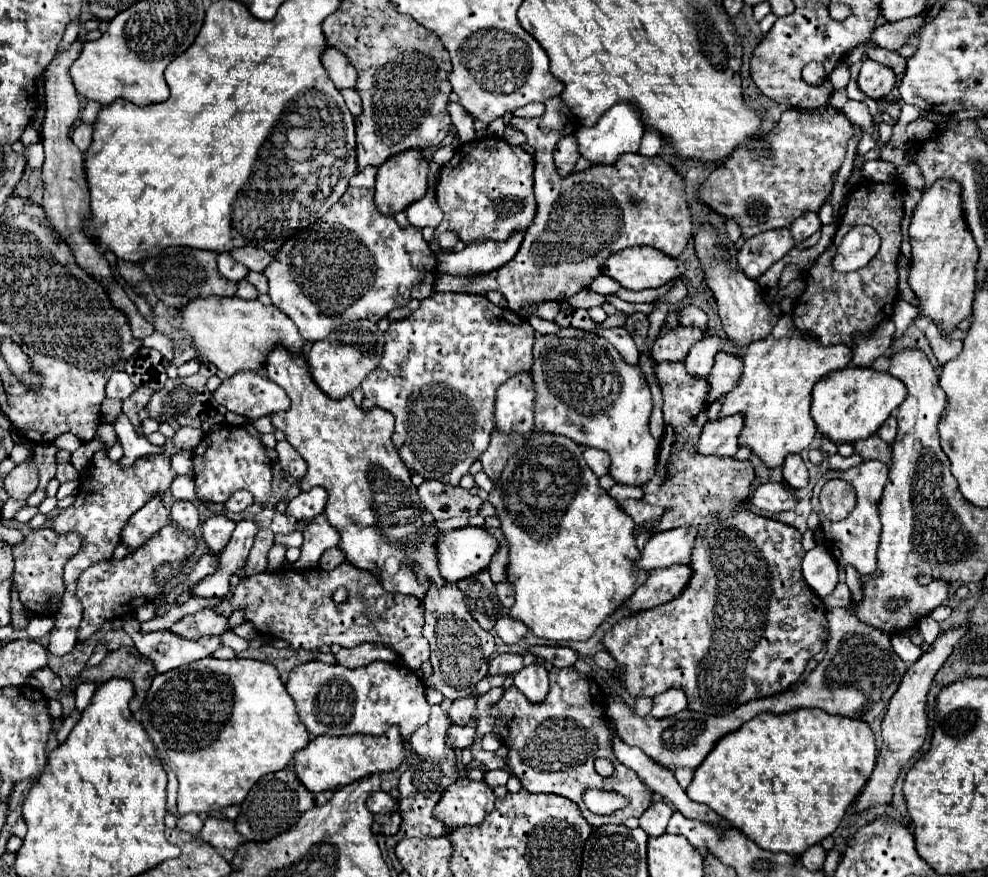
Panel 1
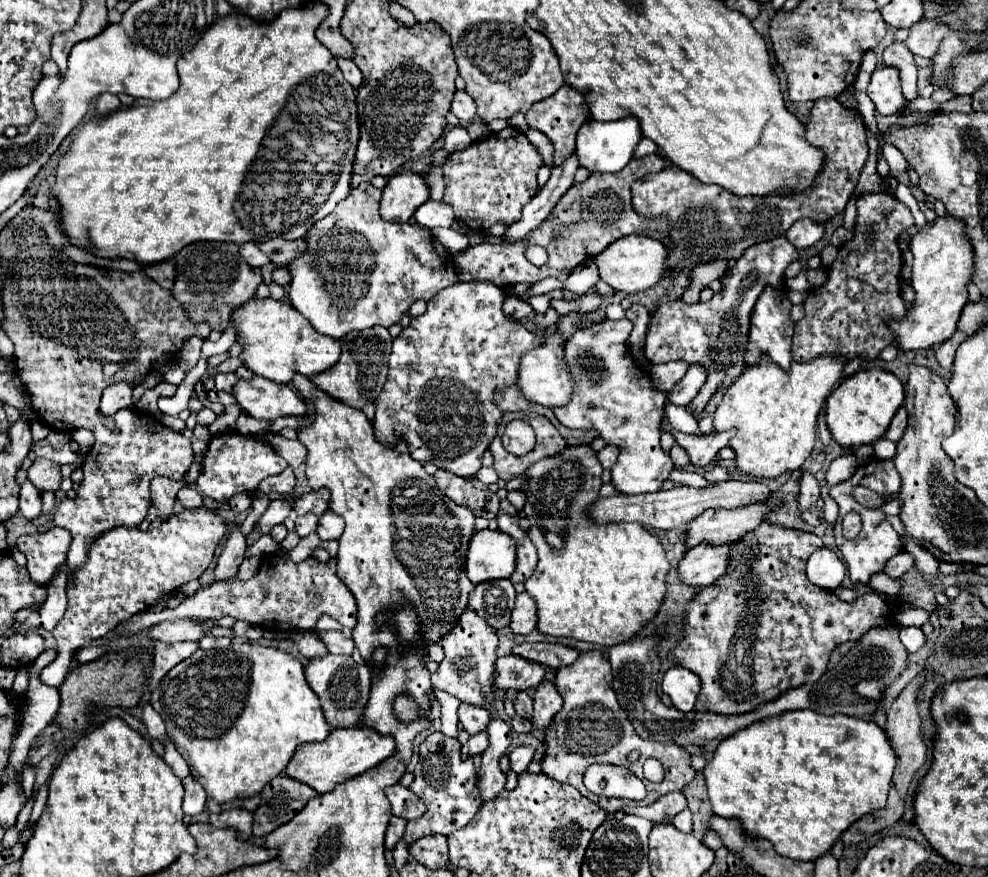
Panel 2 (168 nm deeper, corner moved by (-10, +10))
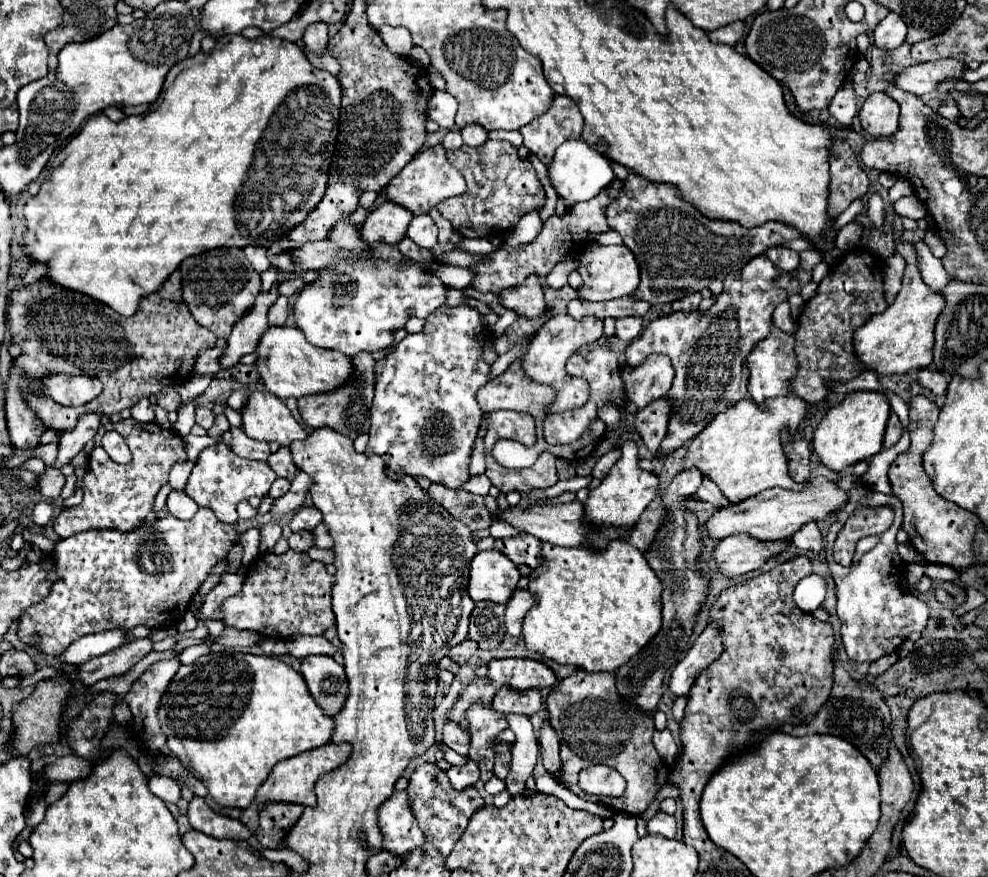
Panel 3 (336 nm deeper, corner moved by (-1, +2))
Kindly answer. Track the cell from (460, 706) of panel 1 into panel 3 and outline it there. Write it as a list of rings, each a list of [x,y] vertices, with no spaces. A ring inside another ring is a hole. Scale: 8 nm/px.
[[[446,722],[444,730],[442,730],[442,744],[452,748],[454,752],[466,756],[470,738],[468,738],[468,734],[464,734],[464,730],[460,730],[460,726],[456,726],[456,722]]]

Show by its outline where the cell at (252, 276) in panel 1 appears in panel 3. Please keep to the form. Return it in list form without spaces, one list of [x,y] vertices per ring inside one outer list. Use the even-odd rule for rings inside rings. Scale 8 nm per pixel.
[[[296,278],[296,280],[286,280],[286,282],[282,282],[280,284],[280,294],[284,294],[284,296],[294,296],[298,290],[302,290],[304,288],[304,280],[302,278]]]

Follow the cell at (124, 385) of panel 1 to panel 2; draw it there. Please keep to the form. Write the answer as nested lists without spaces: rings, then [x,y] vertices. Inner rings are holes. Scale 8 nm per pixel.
[[[117,382],[113,386],[107,386],[105,392],[103,392],[103,398],[101,398],[101,412],[105,414],[115,414],[117,410],[121,408],[129,408],[131,406],[131,394],[133,390],[139,386],[141,382]]]

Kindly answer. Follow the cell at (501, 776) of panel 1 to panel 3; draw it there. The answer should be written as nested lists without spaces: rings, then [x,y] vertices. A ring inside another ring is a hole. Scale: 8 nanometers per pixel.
[[[508,718],[510,730],[516,734],[516,742],[512,746],[512,768],[506,778],[506,790],[510,798],[524,794],[524,784],[532,776],[532,770],[538,760],[538,742],[528,718]]]

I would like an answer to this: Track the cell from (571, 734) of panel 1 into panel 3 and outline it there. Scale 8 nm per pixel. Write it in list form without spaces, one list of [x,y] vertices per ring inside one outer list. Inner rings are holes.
[[[576,670],[572,676],[552,686],[546,698],[546,706],[550,712],[550,724],[554,728],[560,728],[558,738],[560,738],[564,786],[574,794],[578,794],[582,800],[602,802],[616,812],[626,812],[632,816],[644,814],[660,790],[658,772],[662,760],[652,744],[654,714],[644,712],[642,708],[632,704],[628,706],[616,692],[616,676],[610,672],[588,674]],[[592,764],[606,764],[610,768],[616,768],[624,776],[626,792],[622,798],[600,800],[580,790],[578,772]]]

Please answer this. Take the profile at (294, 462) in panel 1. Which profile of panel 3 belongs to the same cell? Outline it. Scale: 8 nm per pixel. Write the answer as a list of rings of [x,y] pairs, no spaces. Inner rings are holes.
[[[280,448],[276,454],[270,454],[268,466],[270,466],[278,476],[282,476],[282,478],[286,478],[286,480],[294,480],[296,472],[298,472],[298,468],[296,468],[296,464],[294,464],[292,454],[290,454],[288,448]]]

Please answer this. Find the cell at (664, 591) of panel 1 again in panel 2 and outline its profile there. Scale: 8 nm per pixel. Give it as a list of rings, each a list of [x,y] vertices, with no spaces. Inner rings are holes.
[[[701,544],[687,550],[677,566],[679,580],[695,588],[705,588],[713,584],[727,570],[727,554],[729,546],[715,548],[709,544]]]

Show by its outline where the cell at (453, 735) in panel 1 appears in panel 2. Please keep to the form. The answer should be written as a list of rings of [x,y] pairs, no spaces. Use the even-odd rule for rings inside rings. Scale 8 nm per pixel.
[[[479,732],[479,734],[469,736],[469,740],[467,740],[467,744],[465,744],[465,752],[467,752],[469,756],[473,756],[473,754],[483,754],[487,746],[489,746],[487,732]]]

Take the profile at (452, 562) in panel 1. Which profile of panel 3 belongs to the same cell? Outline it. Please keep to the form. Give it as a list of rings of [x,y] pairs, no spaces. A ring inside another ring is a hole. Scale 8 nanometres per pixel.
[[[488,550],[488,552],[478,552],[472,560],[472,568],[470,568],[470,584],[468,584],[468,594],[474,602],[496,602],[496,604],[506,604],[520,580],[520,572],[518,568],[504,558],[504,554],[500,554],[498,550]]]

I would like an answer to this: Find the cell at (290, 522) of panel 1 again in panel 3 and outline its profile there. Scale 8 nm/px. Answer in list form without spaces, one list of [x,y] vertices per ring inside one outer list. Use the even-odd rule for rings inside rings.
[[[294,532],[290,538],[288,538],[288,544],[294,552],[306,552],[314,546],[314,536],[310,532]]]

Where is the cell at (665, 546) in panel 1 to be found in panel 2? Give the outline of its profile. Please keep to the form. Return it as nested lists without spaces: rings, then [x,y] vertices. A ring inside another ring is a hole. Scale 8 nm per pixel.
[[[767,504],[757,506],[743,506],[743,508],[717,508],[717,510],[705,510],[701,516],[691,520],[687,532],[685,532],[685,548],[693,548],[701,542],[707,542],[711,546],[727,544],[731,540],[741,538],[745,532],[759,526],[759,522],[767,514]]]

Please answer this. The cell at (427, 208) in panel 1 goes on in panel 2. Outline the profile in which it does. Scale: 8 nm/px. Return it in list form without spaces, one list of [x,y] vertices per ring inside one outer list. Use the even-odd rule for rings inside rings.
[[[427,200],[423,206],[419,206],[415,212],[415,218],[421,226],[427,226],[427,228],[437,228],[437,226],[449,228],[455,222],[453,206],[437,200]]]

